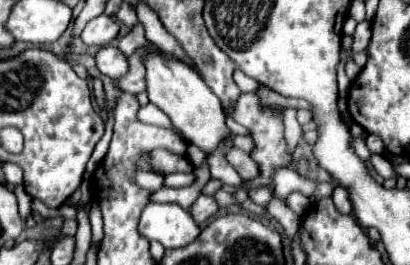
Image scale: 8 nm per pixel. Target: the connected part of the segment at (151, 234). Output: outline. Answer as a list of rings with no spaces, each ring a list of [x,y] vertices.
[[[149,203],[141,213],[139,233],[149,241],[163,243],[165,249],[177,249],[195,241],[201,227],[177,203]]]

